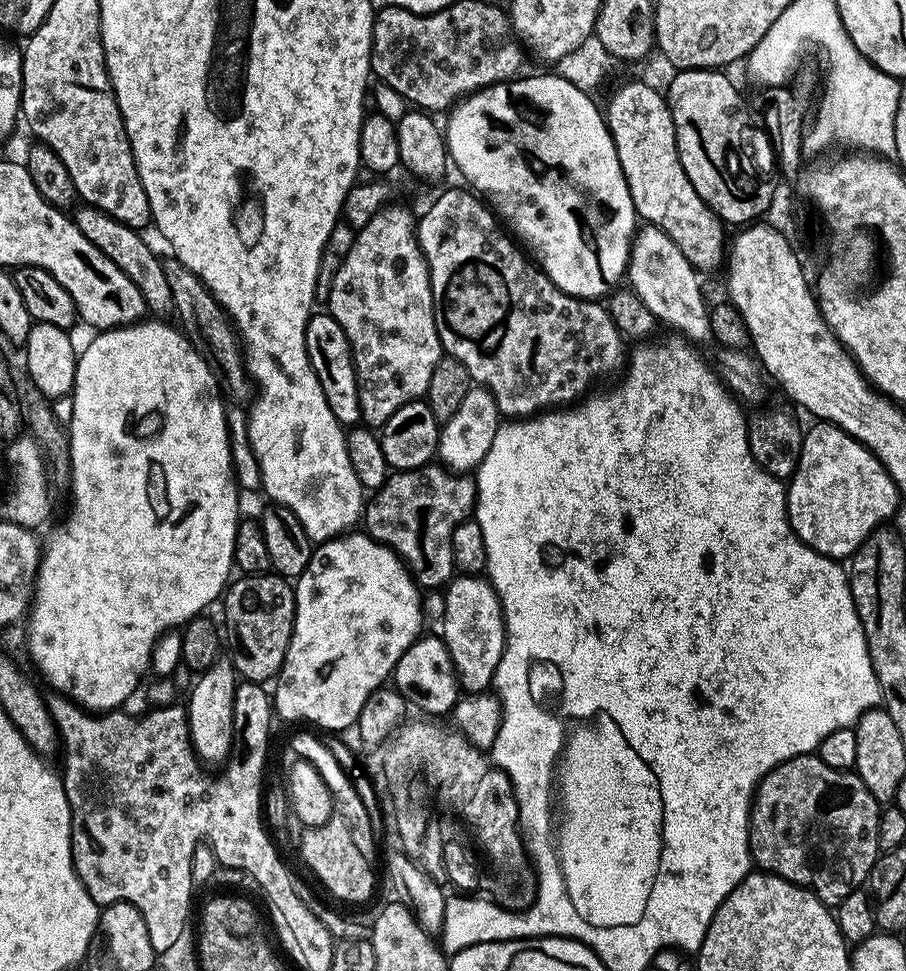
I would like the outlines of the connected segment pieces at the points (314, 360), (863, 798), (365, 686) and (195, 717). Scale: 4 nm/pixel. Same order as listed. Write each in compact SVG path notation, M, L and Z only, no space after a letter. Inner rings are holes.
M317 311L306 322L306 354L310 358L310 366L322 386L322 394L326 394L326 402L330 410L334 410L334 418L338 418L341 426L356 426L360 418L360 387L356 377L356 367L352 361L350 342L338 326L338 322L329 316L327 311Z
M809 754L806 756L795 756L786 762L782 762L776 768L770 769L766 775L761 778L760 783L756 785L756 795L752 801L752 814L750 817L750 847L752 849L752 858L755 867L762 872L772 872L776 876L786 878L794 882L799 888L808 888L816 893L816 897L826 905L838 906L846 898L846 894L857 891L860 884L869 879L872 874L872 868L876 865L876 857L881 855L880 843L878 842L878 822L882 804L875 800L874 795L866 788L866 783L855 771L826 766L826 762L820 760L819 755Z
M349 530L313 547L306 570L295 577L294 591L294 630L284 665L274 680L275 715L284 720L309 720L317 724L312 725L317 729L329 728L332 732L351 729L362 706L366 706L366 698L370 698L372 691L391 677L398 658L402 658L402 654L406 654L406 650L410 650L413 642L419 640L425 631L424 608L420 605L421 589L394 549L378 543L363 531Z
M222 654L214 664L199 673L197 684L193 686L190 700L186 702L188 713L188 734L197 759L203 763L221 765L231 755L233 740L234 694L238 683L238 673L231 657Z

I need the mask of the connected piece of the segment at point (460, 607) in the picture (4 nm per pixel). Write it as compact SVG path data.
M460 574L447 585L444 594L442 639L450 650L460 687L468 694L489 691L504 649L504 615L492 581L484 574Z

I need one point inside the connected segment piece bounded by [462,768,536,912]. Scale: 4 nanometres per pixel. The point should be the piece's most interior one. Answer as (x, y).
(492, 813)

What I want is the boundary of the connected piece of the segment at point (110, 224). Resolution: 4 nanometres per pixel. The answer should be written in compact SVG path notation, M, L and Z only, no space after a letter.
M81 203L79 207L74 212L78 230L82 230L82 234L90 238L90 242L94 242L94 246L98 246L98 250L102 250L102 254L106 254L106 258L110 258L114 266L118 266L118 270L122 270L122 274L126 274L126 278L134 282L134 286L138 286L149 313L160 318L167 317L167 312L171 313L173 306L172 287L170 282L166 282L164 260L156 257L155 250L140 237L143 235L137 229L118 222L113 216L106 214L101 208L93 208L91 204Z

